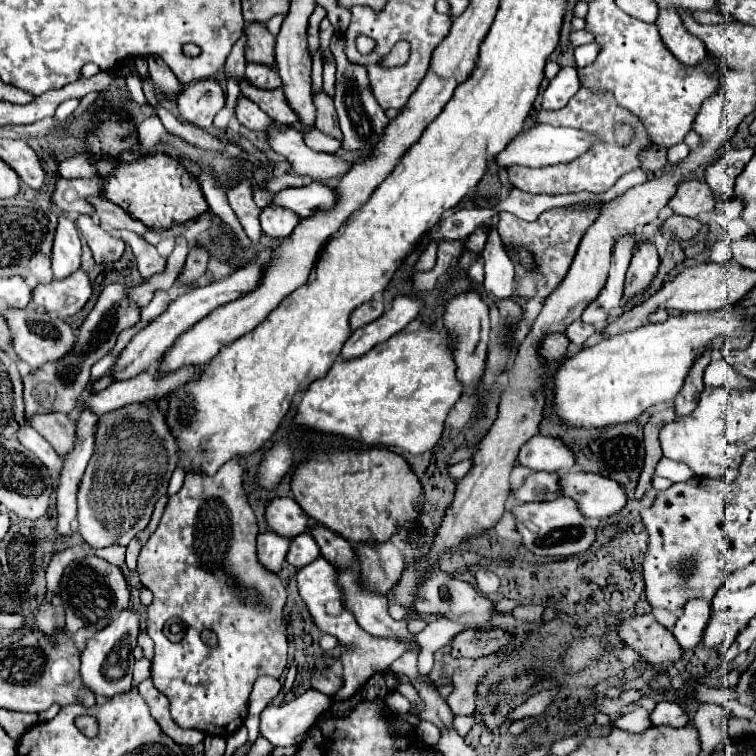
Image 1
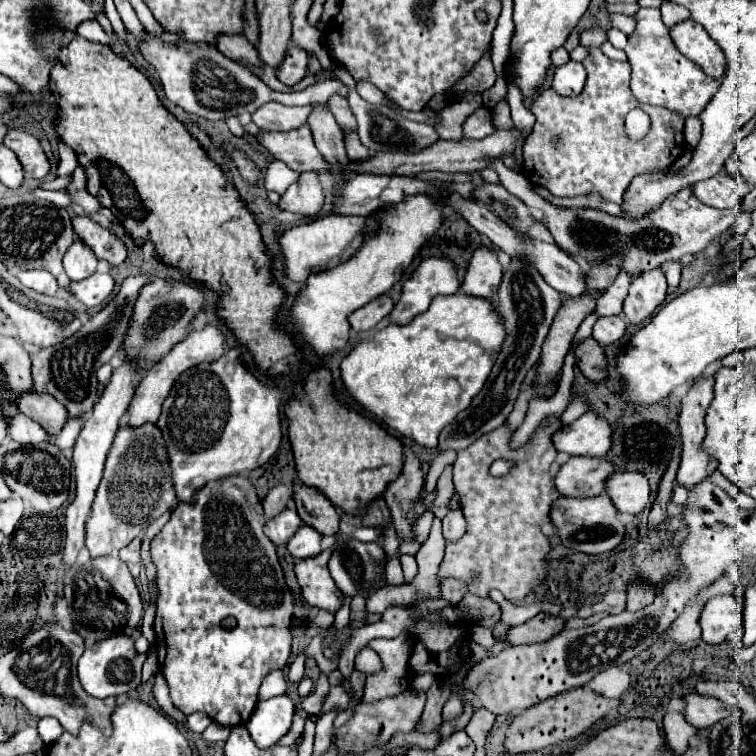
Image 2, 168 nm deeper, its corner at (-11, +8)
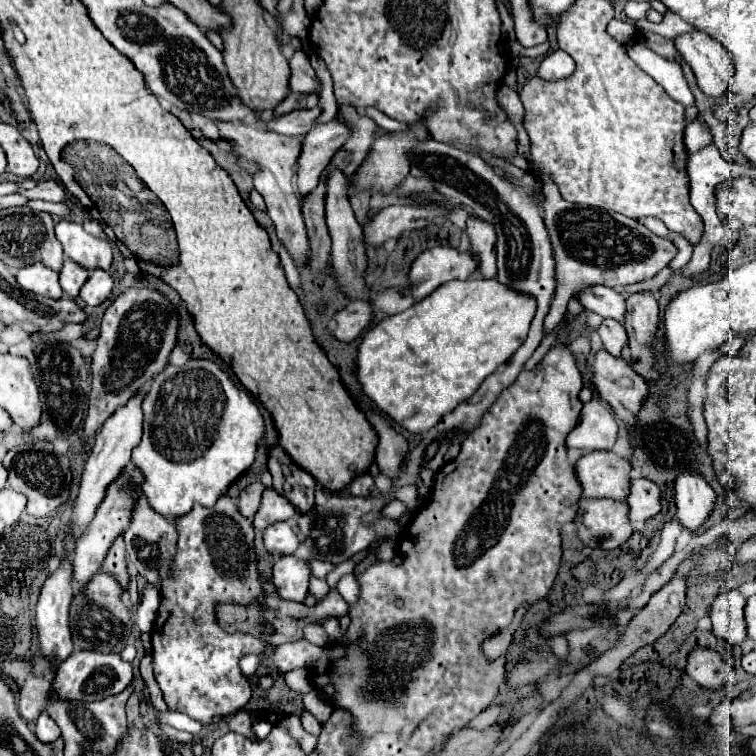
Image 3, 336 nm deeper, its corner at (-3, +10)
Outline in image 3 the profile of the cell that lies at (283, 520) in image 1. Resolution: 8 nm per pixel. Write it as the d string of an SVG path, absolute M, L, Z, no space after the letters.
M255 482L255 484L249 484L247 488L241 490L239 494L239 512L247 518L253 518L253 514L257 512L259 504L261 504L261 492L263 492L263 484L261 482Z

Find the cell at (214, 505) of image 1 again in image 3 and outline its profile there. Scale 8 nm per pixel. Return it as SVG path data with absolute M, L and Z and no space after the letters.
M223 494L211 508L197 504L187 516L177 518L177 530L179 530L179 542L177 542L177 556L173 560L175 578L163 580L161 606L151 632L155 680L161 686L163 698L171 710L185 712L203 726L207 726L215 716L235 714L249 702L251 688L239 670L239 658L245 654L261 656L267 646L263 640L253 638L251 634L223 632L215 620L215 606L219 602L249 604L259 594L263 594L257 574L257 556L253 548L255 532L251 522L239 514L235 502L227 494Z

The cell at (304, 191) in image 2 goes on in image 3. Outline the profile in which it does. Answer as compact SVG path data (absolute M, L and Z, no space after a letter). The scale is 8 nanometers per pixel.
M333 118L331 122L317 124L303 138L303 150L299 156L297 172L297 186L303 194L311 192L317 186L321 172L327 168L335 152L343 148L347 136L349 136L347 124L339 118Z

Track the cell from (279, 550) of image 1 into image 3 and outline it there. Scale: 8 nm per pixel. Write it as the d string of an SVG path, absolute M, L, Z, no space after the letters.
M267 486L263 490L261 506L259 506L257 514L253 516L253 526L257 530L263 530L263 528L267 528L267 526L271 526L275 522L289 520L295 512L297 512L295 506L285 496L279 496L273 486Z

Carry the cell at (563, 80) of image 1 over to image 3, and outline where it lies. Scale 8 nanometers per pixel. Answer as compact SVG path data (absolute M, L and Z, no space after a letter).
M555 50L555 52L549 52L543 58L537 74L543 80L561 80L561 78L571 76L573 70L575 70L573 58L567 52L563 52L563 50Z

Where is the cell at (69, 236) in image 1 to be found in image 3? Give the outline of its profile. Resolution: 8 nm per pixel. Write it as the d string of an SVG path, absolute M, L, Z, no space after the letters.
M65 260L63 268L61 268L61 288L69 298L77 298L79 296L79 288L87 282L89 272L85 268L81 268L79 264L75 264L73 260Z

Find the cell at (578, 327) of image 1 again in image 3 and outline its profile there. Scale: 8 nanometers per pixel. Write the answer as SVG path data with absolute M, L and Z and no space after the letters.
M603 320L603 324L599 326L599 336L603 340L603 348L611 354L611 356L621 356L623 346L627 344L627 332L623 328L623 324L619 324L617 320Z

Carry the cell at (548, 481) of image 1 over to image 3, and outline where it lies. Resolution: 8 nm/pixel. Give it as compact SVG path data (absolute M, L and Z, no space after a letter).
M611 450L587 452L575 472L583 486L585 498L625 500L631 486L631 464Z

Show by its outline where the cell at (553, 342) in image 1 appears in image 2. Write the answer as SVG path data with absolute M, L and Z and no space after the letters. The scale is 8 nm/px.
M585 338L581 340L575 348L575 364L579 366L579 370L591 378L591 380L603 380L607 378L607 362L603 356L603 348L599 342L595 342L595 338Z

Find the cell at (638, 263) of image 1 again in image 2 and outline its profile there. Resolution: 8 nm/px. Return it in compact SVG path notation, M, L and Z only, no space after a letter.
M663 268L649 270L635 278L629 286L629 294L623 302L623 312L627 314L631 324L643 322L651 312L665 300L667 296L667 280Z

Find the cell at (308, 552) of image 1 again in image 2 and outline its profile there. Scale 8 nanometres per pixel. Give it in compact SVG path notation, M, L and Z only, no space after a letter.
M301 526L297 530L297 534L289 540L287 550L295 556L295 558L309 558L321 552L321 534L311 528L311 526Z

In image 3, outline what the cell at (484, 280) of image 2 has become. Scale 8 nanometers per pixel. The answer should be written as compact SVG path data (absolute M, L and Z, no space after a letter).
M479 216L467 218L467 234L471 238L471 252L475 252L479 260L479 272L483 278L495 278L497 266L495 266L495 228L481 220Z

